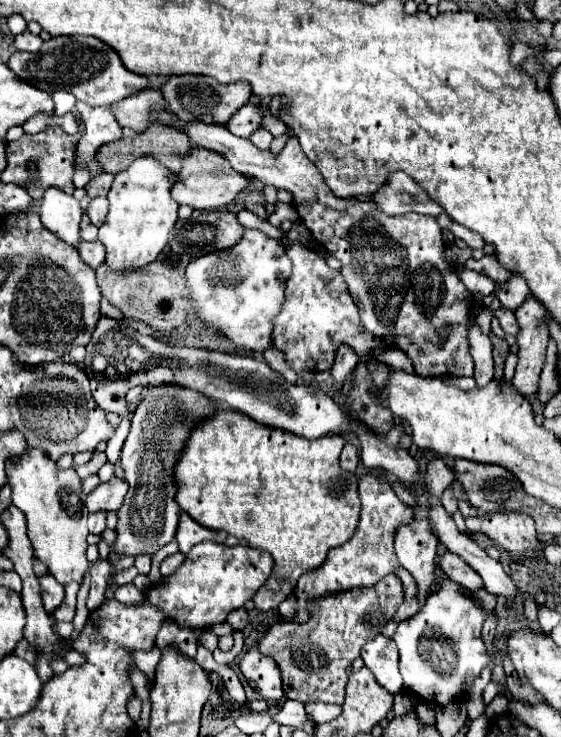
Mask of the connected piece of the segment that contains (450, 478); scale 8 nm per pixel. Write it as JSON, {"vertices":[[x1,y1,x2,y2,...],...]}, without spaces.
{"vertices":[[434,458,424,474,426,484,430,484,430,492,434,492,434,496,442,496,442,492,454,482,454,472,452,468,442,460,442,458]]}

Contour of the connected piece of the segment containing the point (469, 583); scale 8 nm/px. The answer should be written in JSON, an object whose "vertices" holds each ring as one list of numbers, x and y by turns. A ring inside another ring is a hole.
{"vertices":[[446,552,446,554,442,556,440,564,442,564,442,570,446,572,446,576,448,576,450,580,454,580,456,584,464,586,466,590,476,592,476,590,484,588,482,578,480,578,480,576,462,560,462,558,454,556,452,552]]}

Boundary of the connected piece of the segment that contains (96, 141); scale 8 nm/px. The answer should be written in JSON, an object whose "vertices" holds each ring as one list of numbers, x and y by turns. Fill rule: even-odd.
{"vertices":[[76,102,76,112,86,124,86,136,82,136,78,144,80,160,90,160,102,144,122,138,122,128,108,106,88,106,84,102]]}

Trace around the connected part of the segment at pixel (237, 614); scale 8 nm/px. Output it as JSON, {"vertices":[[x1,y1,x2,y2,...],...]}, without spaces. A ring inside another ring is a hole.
{"vertices":[[234,610,234,612,230,612,230,616,228,616,228,622,230,622,230,626,232,628,236,628,236,630,242,630,246,624,248,624,248,616,246,616,246,610]]}

